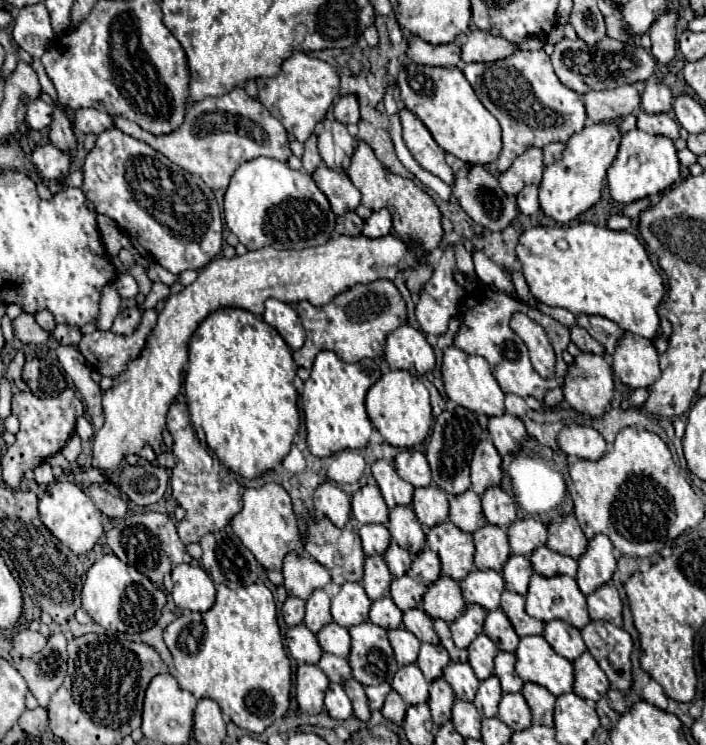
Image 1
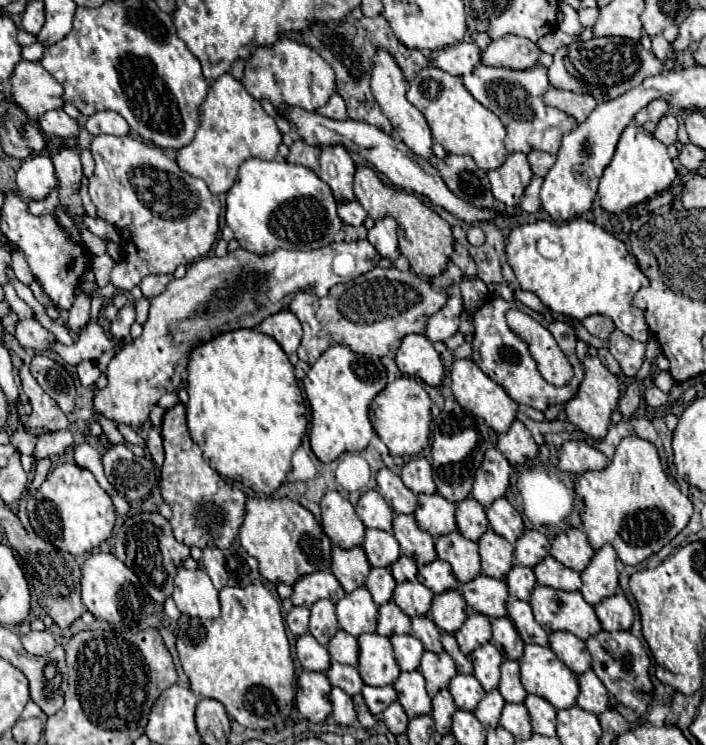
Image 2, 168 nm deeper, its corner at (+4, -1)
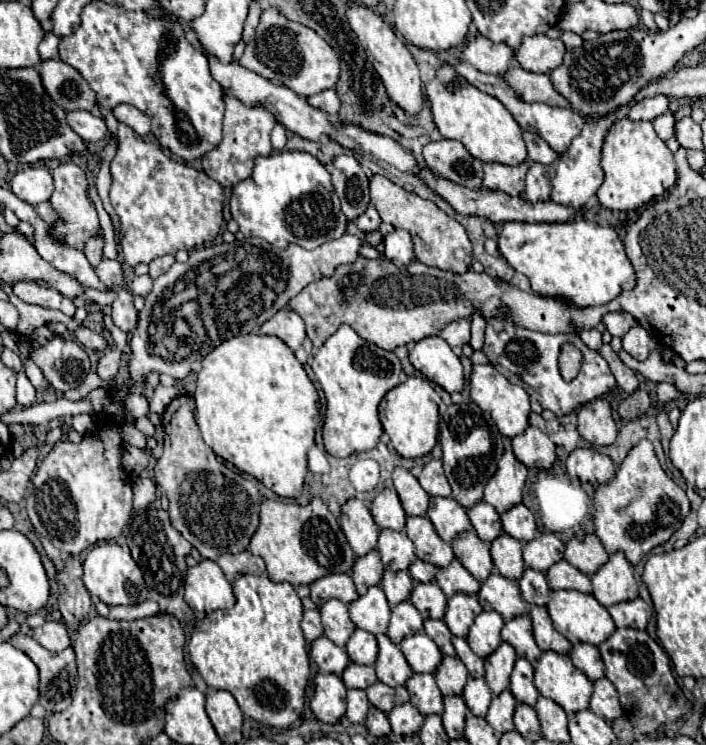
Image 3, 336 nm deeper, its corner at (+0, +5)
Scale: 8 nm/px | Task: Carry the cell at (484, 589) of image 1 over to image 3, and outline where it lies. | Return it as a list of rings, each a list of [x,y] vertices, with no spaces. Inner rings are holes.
[[[491,574],[483,582],[477,598],[483,610],[499,612],[505,622],[519,614],[525,614],[527,610],[527,604],[519,594],[519,584],[515,586],[513,580],[507,580],[501,574]]]

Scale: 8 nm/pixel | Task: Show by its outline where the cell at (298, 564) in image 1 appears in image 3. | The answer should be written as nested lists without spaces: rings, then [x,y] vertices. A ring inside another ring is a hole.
[[[331,574],[325,578],[319,578],[311,584],[311,600],[315,604],[323,604],[331,598],[337,598],[345,604],[351,604],[355,598],[359,598],[353,578],[349,574]]]

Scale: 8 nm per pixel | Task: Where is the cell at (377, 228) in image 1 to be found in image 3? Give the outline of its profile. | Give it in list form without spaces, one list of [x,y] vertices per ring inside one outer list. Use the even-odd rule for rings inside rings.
[[[395,230],[389,236],[385,236],[385,256],[399,268],[411,264],[415,260],[413,242],[411,236],[405,230]]]

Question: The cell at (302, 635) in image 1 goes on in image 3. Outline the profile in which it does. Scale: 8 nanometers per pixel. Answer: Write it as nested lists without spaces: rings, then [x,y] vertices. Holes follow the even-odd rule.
[[[325,636],[311,642],[311,658],[317,662],[321,672],[331,672],[331,674],[341,674],[351,662],[347,650],[341,646],[335,646]]]

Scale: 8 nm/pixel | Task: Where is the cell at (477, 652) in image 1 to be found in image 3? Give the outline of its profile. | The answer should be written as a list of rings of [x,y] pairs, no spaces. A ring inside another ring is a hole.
[[[501,644],[491,656],[485,658],[485,682],[493,694],[501,694],[509,688],[509,676],[517,660],[515,648],[511,644]]]

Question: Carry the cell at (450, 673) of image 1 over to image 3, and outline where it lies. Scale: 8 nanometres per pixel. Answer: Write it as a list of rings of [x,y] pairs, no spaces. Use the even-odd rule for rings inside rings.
[[[469,678],[463,690],[463,700],[471,714],[485,716],[491,704],[491,690],[483,678]]]

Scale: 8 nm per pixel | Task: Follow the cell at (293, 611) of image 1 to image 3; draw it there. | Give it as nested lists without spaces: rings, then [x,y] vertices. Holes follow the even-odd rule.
[[[305,610],[303,612],[303,622],[301,622],[303,634],[309,642],[317,640],[323,636],[323,624],[321,624],[321,614],[319,610]]]

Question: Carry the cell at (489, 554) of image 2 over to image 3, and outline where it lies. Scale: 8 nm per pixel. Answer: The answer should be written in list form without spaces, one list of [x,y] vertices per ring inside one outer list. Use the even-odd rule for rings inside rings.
[[[501,534],[493,544],[491,544],[491,556],[495,562],[495,568],[499,570],[501,576],[509,580],[519,580],[525,572],[525,562],[521,558],[521,542],[511,538],[509,534]]]

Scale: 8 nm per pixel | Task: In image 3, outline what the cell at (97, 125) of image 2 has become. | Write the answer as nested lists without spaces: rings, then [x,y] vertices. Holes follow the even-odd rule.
[[[119,104],[117,108],[113,108],[113,114],[119,122],[129,124],[139,136],[147,136],[151,132],[151,120],[131,104]]]

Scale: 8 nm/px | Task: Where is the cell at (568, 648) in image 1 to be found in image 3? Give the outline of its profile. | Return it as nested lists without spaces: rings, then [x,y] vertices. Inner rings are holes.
[[[573,644],[573,650],[569,654],[569,658],[573,660],[575,668],[579,668],[591,682],[599,680],[605,676],[605,666],[601,660],[601,654],[595,646],[591,644]]]

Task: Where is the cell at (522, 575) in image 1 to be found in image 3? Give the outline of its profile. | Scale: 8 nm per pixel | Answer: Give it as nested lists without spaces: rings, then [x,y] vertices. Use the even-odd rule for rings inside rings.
[[[527,568],[523,572],[523,576],[519,578],[519,586],[521,586],[521,596],[527,604],[535,604],[535,606],[547,606],[549,604],[551,588],[547,586],[547,578],[543,572]]]

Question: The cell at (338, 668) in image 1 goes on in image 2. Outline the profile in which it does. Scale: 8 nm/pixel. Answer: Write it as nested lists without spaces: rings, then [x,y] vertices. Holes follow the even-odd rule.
[[[331,662],[329,670],[325,672],[325,676],[329,678],[331,686],[337,686],[341,690],[345,690],[349,696],[361,692],[363,680],[359,680],[359,672],[355,666],[347,666],[347,664],[339,664],[339,662]]]

